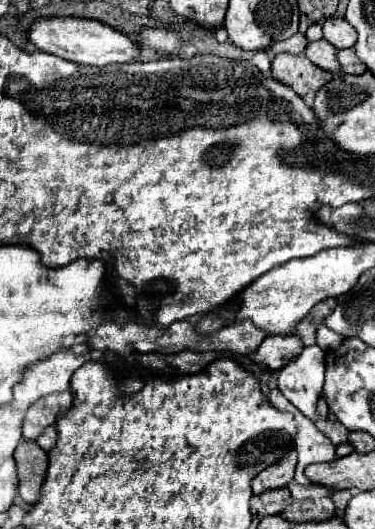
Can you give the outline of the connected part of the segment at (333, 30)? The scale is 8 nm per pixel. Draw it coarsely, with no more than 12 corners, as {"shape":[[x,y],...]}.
{"shape":[[337,17],[323,23],[323,37],[335,49],[353,47],[355,29]]}

